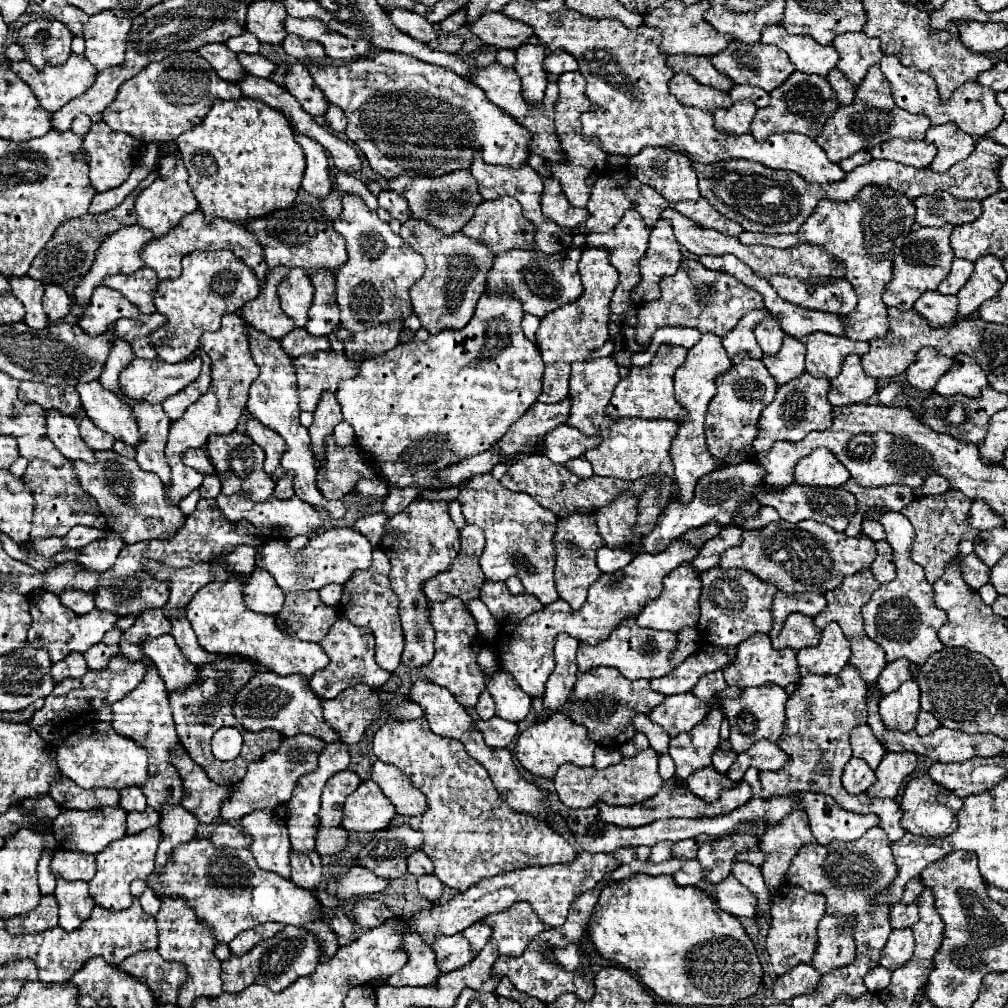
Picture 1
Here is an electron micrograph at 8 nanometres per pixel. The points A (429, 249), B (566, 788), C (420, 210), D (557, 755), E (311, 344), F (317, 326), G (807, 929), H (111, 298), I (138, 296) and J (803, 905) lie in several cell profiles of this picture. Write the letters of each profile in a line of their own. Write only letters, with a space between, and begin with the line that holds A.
A
B
C
D
E
F
G J
H
I

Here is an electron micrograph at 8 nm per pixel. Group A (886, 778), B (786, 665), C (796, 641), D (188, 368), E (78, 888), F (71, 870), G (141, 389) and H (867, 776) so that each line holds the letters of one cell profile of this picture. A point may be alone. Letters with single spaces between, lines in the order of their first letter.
A
B
C
D G
E
F
H

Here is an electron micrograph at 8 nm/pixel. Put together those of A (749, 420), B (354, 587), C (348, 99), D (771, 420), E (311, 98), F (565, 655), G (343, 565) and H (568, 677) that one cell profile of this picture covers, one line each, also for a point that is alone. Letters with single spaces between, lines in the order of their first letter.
A
B
C
D
E
F H
G

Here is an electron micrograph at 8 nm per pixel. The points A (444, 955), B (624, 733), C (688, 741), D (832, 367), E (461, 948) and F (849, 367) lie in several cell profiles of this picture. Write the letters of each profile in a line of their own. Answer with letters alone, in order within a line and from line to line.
A E
B
C
D
F

